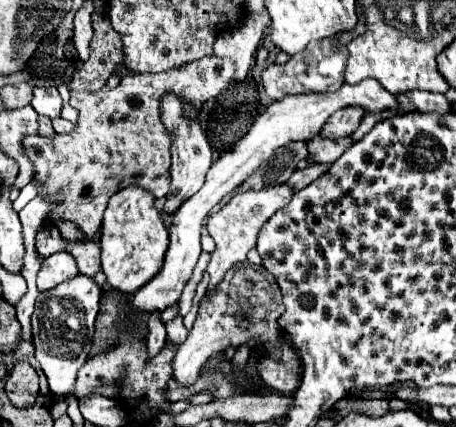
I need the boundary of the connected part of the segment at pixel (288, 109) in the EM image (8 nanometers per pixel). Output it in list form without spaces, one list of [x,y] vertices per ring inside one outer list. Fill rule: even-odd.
[[[368,78],[362,80],[360,84],[344,84],[338,92],[324,92],[324,94],[306,94],[306,96],[286,96],[286,100],[278,100],[272,102],[262,114],[258,114],[258,118],[254,120],[252,128],[230,148],[226,150],[210,168],[210,172],[206,174],[206,182],[204,186],[190,196],[176,212],[174,212],[174,224],[170,228],[170,246],[164,258],[164,264],[160,268],[160,272],[146,282],[136,294],[132,304],[136,306],[136,312],[154,312],[156,308],[162,312],[168,306],[172,306],[186,282],[192,276],[192,270],[198,262],[200,256],[200,232],[204,228],[206,216],[210,214],[210,210],[222,202],[222,198],[234,194],[244,180],[248,180],[252,176],[252,172],[256,172],[266,160],[270,160],[270,156],[274,156],[274,152],[292,142],[292,140],[312,140],[316,134],[320,134],[320,130],[324,128],[324,124],[328,122],[328,118],[338,112],[344,110],[348,106],[356,106],[360,108],[364,114],[384,114],[384,112],[392,112],[398,106],[398,98],[390,92],[386,92],[386,88],[382,88],[378,84],[378,80]]]

